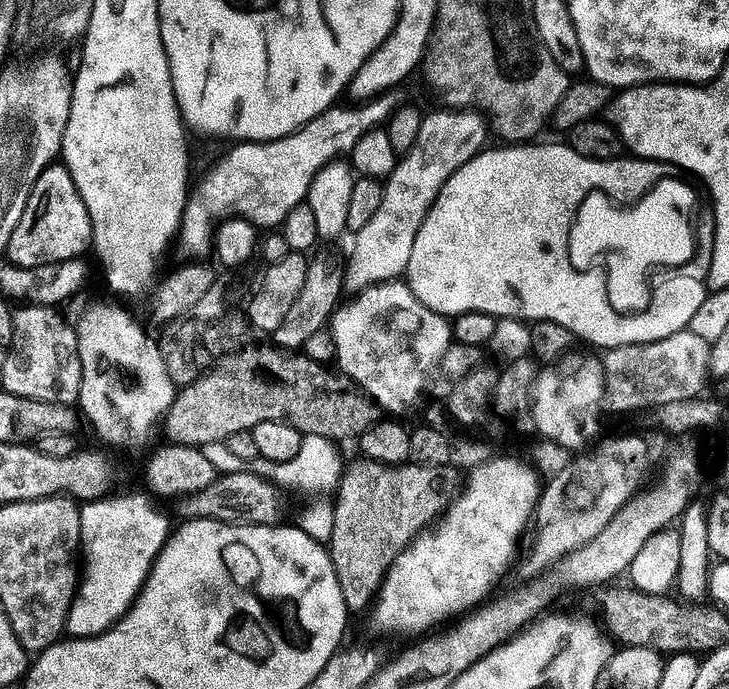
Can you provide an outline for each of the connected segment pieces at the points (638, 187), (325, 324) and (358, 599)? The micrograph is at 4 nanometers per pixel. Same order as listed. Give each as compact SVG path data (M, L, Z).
M564 142L540 143L489 147L466 162L466 166L462 166L462 170L458 170L458 174L446 182L426 222L422 222L422 230L418 230L418 242L414 242L414 254L410 254L406 282L414 290L418 302L439 316L449 318L477 312L501 320L531 322L536 326L557 323L572 332L577 341L597 344L603 350L631 344L649 344L689 331L694 316L710 295L701 277L699 280L696 276L676 276L673 280L664 280L660 285L655 285L652 301L644 313L620 315L609 302L603 277L591 271L578 270L571 265L570 260L570 234L576 211L591 192L604 192L615 202L635 202L658 183L671 177L674 172L672 165L639 158L598 162L582 158L582 154Z
M320 254L316 258L314 256L309 261L306 285L302 288L302 295L298 298L297 305L294 306L288 323L284 324L274 334L275 343L292 353L300 353L317 362L329 363L334 350L336 351L336 346L333 341L330 341L331 343L326 341L327 332L332 317L335 316L335 312L341 303L340 296L345 286L345 279L341 275L340 277L332 275L330 260L326 255Z
M367 458L359 459L343 469L338 487L340 501L331 513L334 518L334 532L330 545L332 561L338 574L338 586L342 586L342 598L346 598L346 606L352 614L364 611L367 613L375 605L380 587L396 559L443 517L458 495L456 480L448 468L389 466Z

